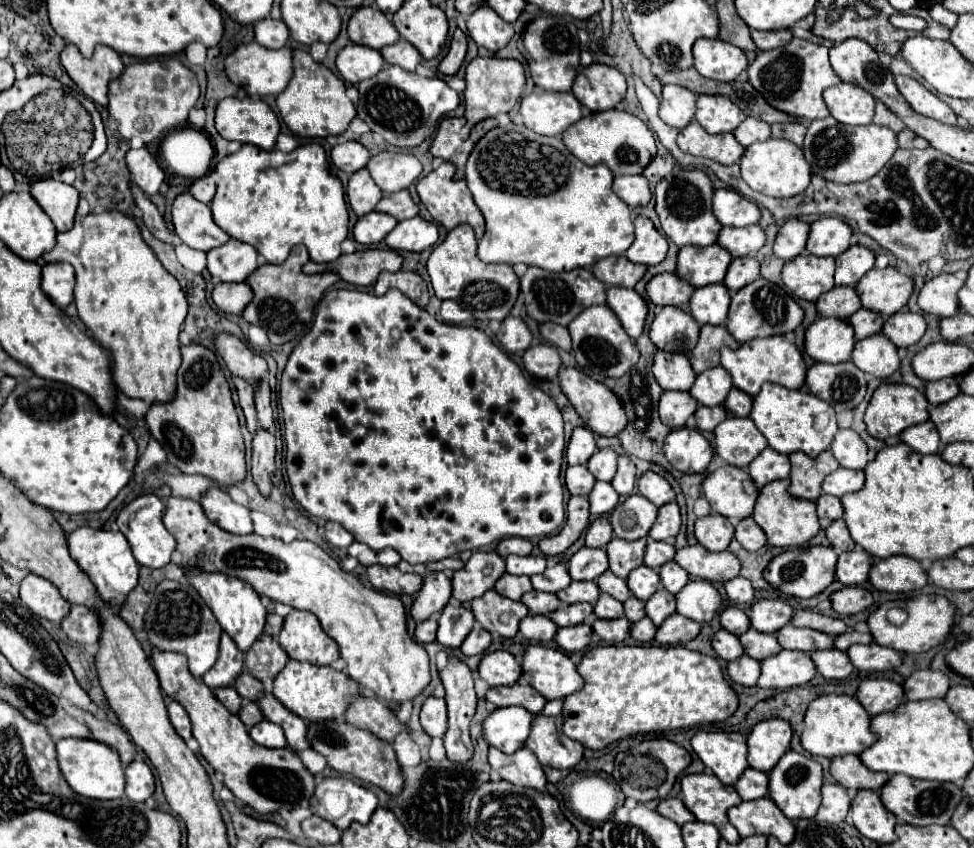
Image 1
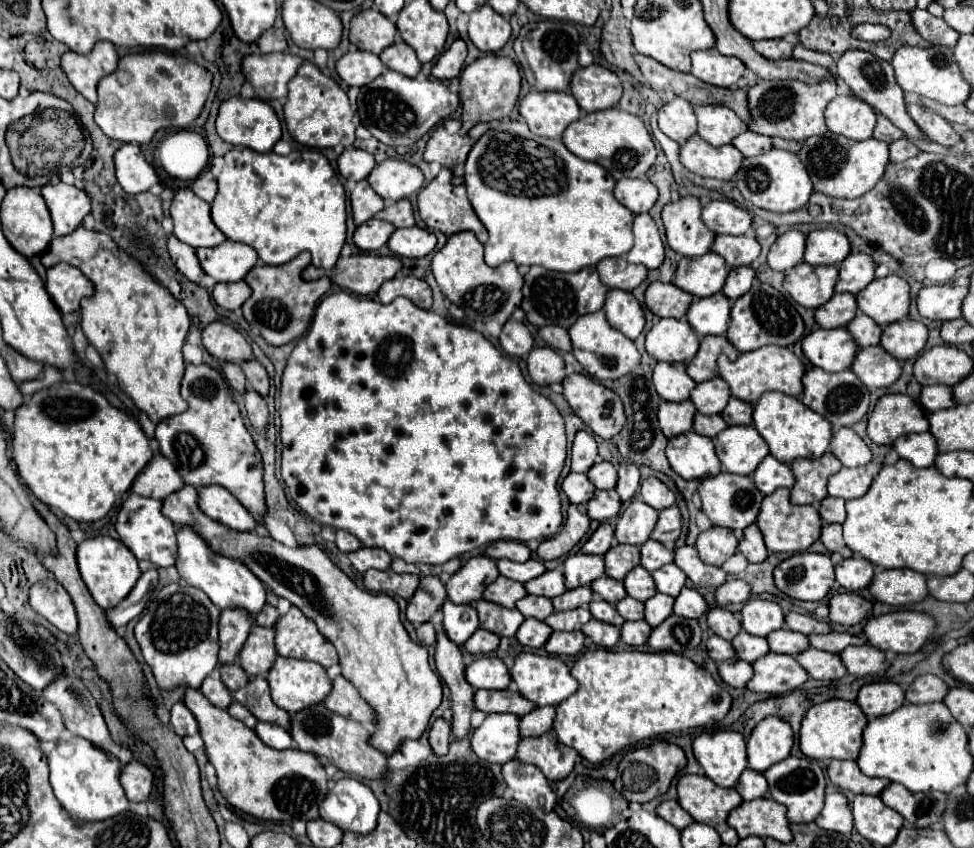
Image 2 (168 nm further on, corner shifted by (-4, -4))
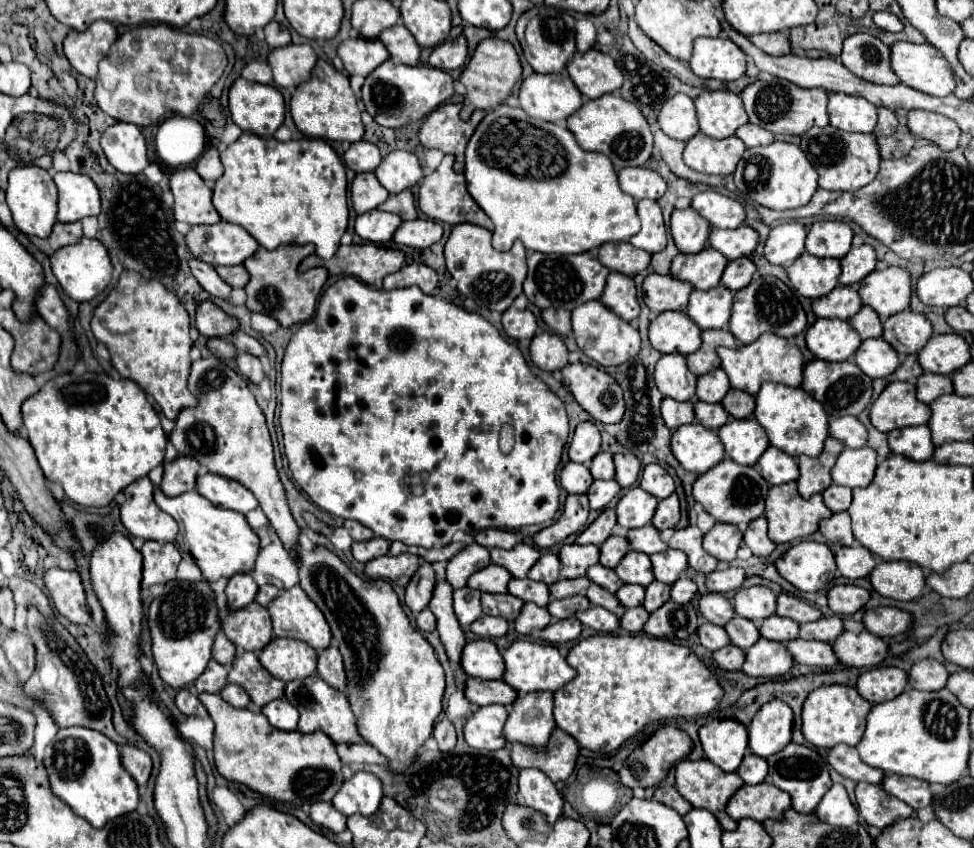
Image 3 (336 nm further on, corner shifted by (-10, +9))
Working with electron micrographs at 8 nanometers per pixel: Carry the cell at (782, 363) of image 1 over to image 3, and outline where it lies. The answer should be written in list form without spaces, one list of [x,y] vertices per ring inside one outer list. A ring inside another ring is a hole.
[[[762,334],[756,342],[740,346],[736,350],[730,348],[716,348],[716,354],[722,362],[724,372],[730,378],[730,386],[742,392],[748,392],[752,396],[758,394],[760,386],[764,382],[778,382],[786,386],[800,386],[802,384],[802,366],[804,358],[798,346],[790,346],[786,338],[780,338],[776,334]]]

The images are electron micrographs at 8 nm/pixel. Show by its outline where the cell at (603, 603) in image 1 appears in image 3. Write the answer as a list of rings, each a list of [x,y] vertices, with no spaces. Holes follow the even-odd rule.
[[[590,584],[590,588],[586,590],[586,598],[588,598],[592,604],[610,610],[610,612],[612,612],[614,616],[618,616],[618,618],[622,618],[624,610],[626,610],[626,608],[618,602],[618,598],[616,598],[614,594],[610,594],[608,590],[604,590],[602,586],[596,586],[596,584]]]

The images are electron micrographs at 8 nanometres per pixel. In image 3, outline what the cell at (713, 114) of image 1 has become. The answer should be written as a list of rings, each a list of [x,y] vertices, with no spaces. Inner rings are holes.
[[[728,90],[702,92],[696,100],[700,132],[710,138],[728,138],[748,122],[742,98]]]

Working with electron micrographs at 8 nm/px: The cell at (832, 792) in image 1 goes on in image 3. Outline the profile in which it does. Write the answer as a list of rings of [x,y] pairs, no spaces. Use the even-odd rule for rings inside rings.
[[[834,784],[824,798],[818,804],[820,808],[816,808],[816,816],[820,810],[820,820],[832,826],[854,826],[858,822],[858,812],[852,806],[846,790],[842,784]]]

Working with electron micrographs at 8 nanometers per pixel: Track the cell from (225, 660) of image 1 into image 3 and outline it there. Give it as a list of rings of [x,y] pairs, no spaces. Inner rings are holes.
[[[248,572],[234,574],[226,586],[228,606],[230,608],[242,608],[256,598],[256,592],[258,592],[258,584],[254,582],[252,574],[248,574]]]

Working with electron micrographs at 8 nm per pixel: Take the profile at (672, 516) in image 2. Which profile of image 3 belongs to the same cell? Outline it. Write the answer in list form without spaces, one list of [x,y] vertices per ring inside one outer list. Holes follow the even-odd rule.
[[[670,494],[666,500],[658,502],[658,508],[652,518],[652,526],[656,530],[666,530],[666,528],[674,528],[678,520],[680,520],[680,502],[676,494]]]

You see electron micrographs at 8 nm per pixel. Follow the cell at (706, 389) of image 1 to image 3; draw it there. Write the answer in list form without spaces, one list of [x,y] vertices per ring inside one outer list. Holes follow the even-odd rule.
[[[718,368],[718,370],[712,370],[712,372],[698,378],[696,396],[698,396],[698,400],[716,404],[716,402],[720,402],[724,398],[724,394],[728,390],[730,390],[728,376],[726,376],[726,372],[722,368]]]

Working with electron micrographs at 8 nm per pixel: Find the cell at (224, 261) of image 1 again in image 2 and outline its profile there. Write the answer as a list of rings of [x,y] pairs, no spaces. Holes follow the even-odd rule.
[[[230,239],[214,249],[198,249],[196,255],[214,281],[242,281],[258,261],[258,253],[252,247]]]

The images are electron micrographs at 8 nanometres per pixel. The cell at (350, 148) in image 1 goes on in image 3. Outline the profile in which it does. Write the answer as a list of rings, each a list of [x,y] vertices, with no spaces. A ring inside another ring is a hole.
[[[360,140],[360,142],[354,142],[348,150],[346,150],[346,154],[344,154],[344,162],[346,162],[346,166],[350,168],[350,170],[354,170],[356,174],[358,172],[372,172],[378,164],[380,164],[380,150],[374,146],[374,144],[370,144],[370,142],[364,142],[364,140]]]

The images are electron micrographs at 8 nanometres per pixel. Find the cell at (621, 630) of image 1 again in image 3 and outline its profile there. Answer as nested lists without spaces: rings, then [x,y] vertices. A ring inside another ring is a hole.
[[[590,606],[588,610],[576,614],[576,618],[584,624],[584,626],[590,626],[598,632],[612,632],[618,628],[618,618],[612,616],[608,610],[600,608],[600,606]]]

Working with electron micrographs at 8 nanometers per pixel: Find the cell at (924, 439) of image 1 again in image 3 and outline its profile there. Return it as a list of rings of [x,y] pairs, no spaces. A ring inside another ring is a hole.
[[[926,426],[898,428],[888,432],[888,446],[894,454],[902,454],[914,462],[924,462],[932,458],[934,444],[930,440]]]

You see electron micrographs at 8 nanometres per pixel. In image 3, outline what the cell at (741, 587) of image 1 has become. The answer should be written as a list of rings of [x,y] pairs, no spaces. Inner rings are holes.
[[[730,566],[728,570],[714,570],[706,576],[706,586],[710,592],[718,592],[718,594],[730,594],[734,590],[740,588],[740,584],[744,582],[744,570],[742,568],[734,568]]]

